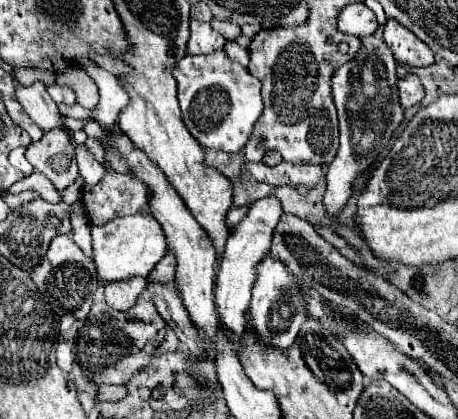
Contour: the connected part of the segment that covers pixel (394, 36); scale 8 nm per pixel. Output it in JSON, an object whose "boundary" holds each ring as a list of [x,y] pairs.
{"boundary":[[[387,19],[385,23],[385,43],[399,63],[411,67],[427,67],[433,63],[433,51],[395,19]]]}

